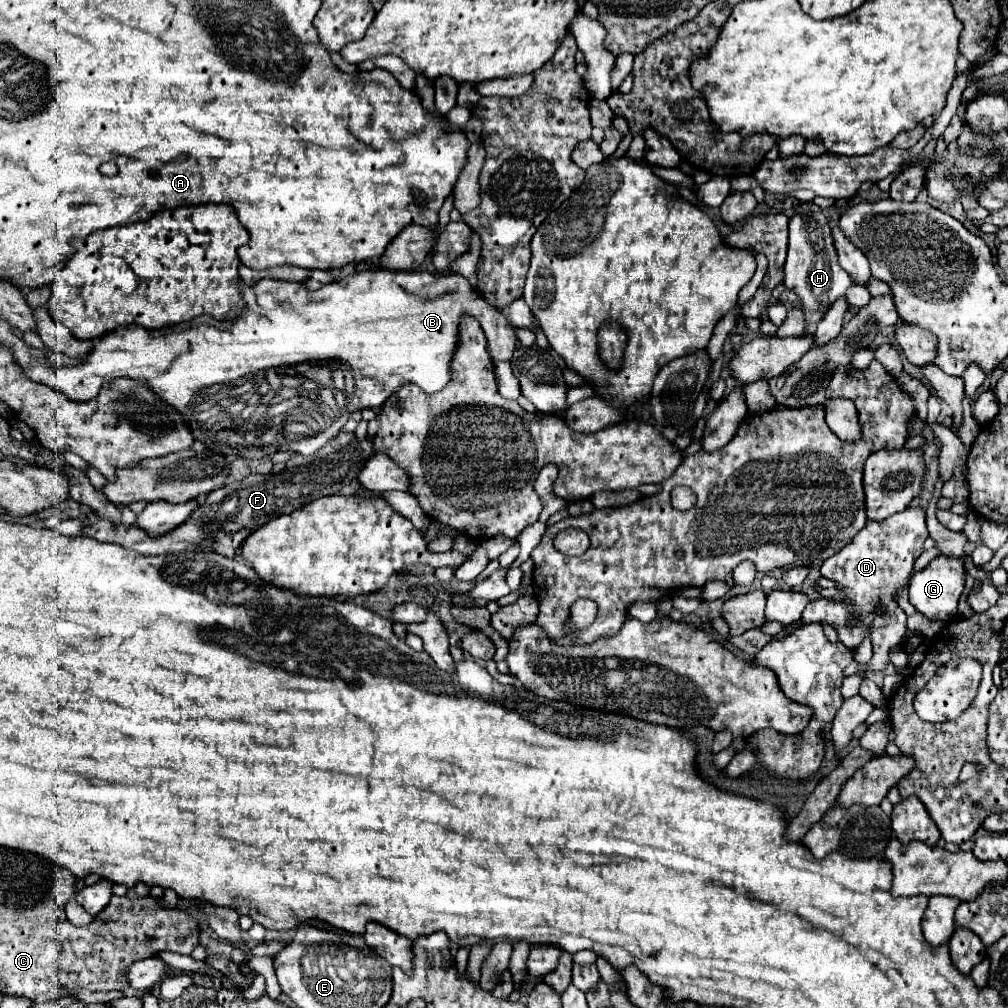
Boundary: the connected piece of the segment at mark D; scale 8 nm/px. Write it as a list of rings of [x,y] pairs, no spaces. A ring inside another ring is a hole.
[[[904,509],[894,513],[882,521],[868,521],[866,527],[848,543],[844,545],[834,557],[822,563],[822,577],[830,577],[840,583],[842,591],[848,599],[854,601],[854,613],[848,613],[842,603],[830,605],[812,601],[802,615],[802,625],[808,623],[830,623],[836,631],[840,641],[854,649],[864,637],[870,637],[874,645],[874,655],[870,661],[869,669],[880,671],[888,663],[888,649],[902,643],[906,633],[906,615],[896,605],[894,595],[898,587],[906,583],[912,573],[914,561],[924,551],[924,541],[928,539],[926,519],[922,509]],[[852,623],[854,627],[848,629],[846,625]]]

